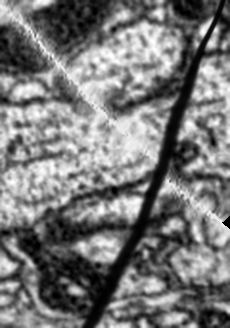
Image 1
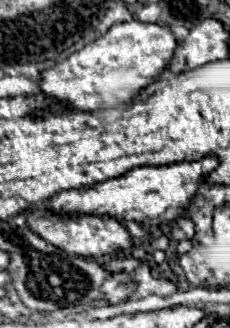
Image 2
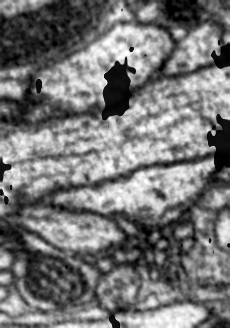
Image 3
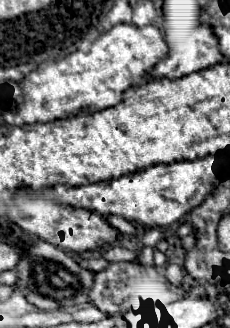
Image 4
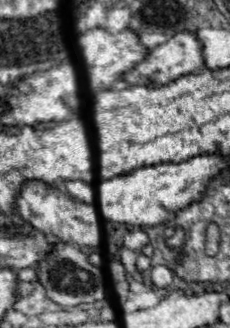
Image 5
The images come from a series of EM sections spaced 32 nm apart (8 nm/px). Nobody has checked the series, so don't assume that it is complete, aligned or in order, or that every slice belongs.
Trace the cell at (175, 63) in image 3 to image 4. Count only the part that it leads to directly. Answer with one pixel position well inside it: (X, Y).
(201, 49)

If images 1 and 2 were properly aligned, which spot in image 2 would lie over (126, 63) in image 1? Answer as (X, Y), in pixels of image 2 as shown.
(119, 63)

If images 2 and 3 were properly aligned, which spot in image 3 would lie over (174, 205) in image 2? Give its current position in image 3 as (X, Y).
(174, 205)

